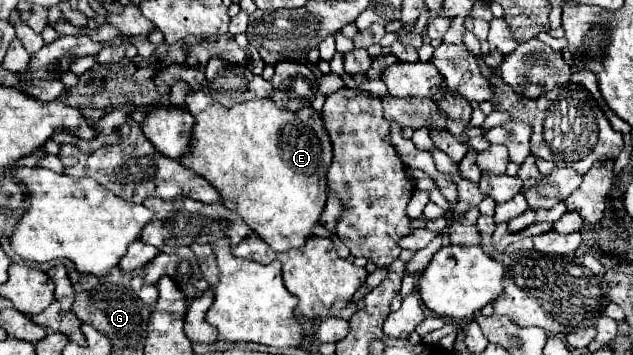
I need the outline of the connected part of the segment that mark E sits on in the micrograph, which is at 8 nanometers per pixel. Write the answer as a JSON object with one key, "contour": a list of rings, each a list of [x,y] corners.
{"contour":[[[202,91],[188,93],[184,105],[194,117],[194,127],[190,151],[180,159],[180,163],[214,185],[222,203],[240,213],[240,217],[248,221],[248,227],[274,251],[282,253],[294,247],[300,249],[312,235],[312,227],[318,223],[326,205],[326,187],[322,187],[322,179],[332,163],[332,143],[320,113],[310,107],[302,107],[298,111],[278,109],[272,99],[248,101],[226,109]]]}

